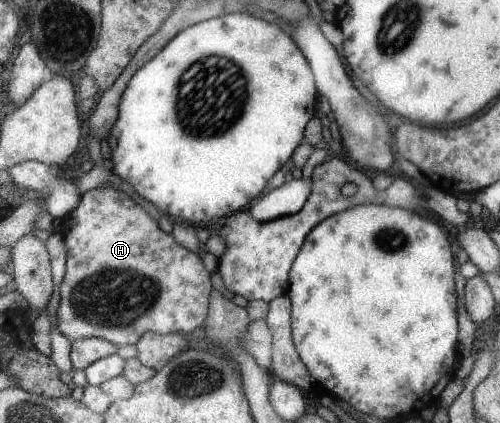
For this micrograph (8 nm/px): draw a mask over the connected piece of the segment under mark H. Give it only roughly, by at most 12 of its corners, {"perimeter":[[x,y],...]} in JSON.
{"perimeter":[[87,191],[54,319],[188,336],[209,272],[129,194]]}

